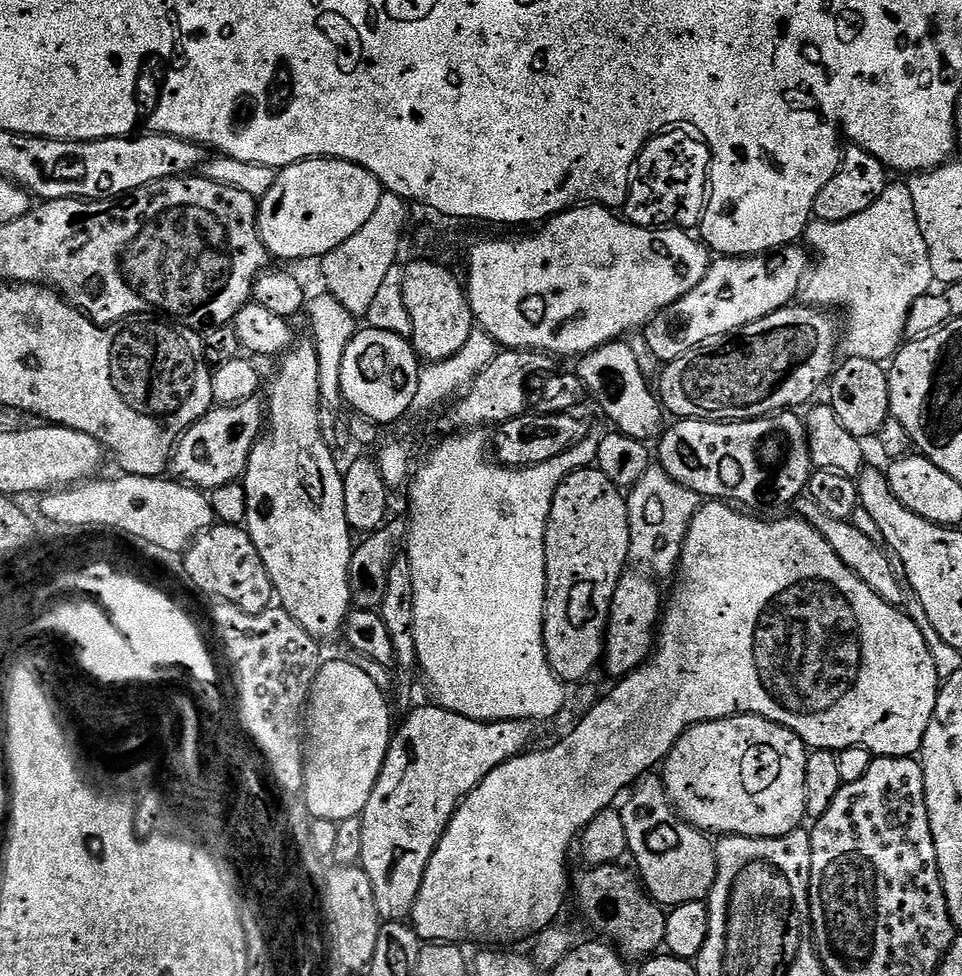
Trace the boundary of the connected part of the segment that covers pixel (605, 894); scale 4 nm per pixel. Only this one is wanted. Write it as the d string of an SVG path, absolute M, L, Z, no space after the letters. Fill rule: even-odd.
M613 862L585 867L585 872L580 872L577 876L575 873L574 896L576 892L580 912L588 919L589 926L596 931L593 933L610 938L611 943L625 957L648 958L663 945L668 917L665 909L646 894L641 881L631 871L628 873L620 867L624 866Z

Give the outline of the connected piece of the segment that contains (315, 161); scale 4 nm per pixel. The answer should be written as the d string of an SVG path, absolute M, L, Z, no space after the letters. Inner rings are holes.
M313 158L279 169L274 186L258 204L264 248L269 257L280 260L324 257L366 225L384 193L380 180L354 162Z

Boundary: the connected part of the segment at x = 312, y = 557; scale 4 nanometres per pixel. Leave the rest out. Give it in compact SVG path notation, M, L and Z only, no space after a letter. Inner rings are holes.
M311 342L293 347L290 354L283 357L284 365L276 372L276 381L268 388L266 395L266 434L261 435L259 441L252 448L250 466L244 471L242 487L246 494L245 521L250 525L250 535L254 546L260 549L262 562L274 581L274 592L277 597L284 596L282 606L291 612L294 619L300 621L300 625L306 628L311 636L323 638L332 636L341 631L344 621L347 620L349 612L353 611L352 595L350 594L350 558L352 557L353 541L348 541L350 529L346 522L346 498L342 491L342 468L332 461L332 452L324 445L324 432L316 421L316 404L318 405L318 374L316 373L316 346Z

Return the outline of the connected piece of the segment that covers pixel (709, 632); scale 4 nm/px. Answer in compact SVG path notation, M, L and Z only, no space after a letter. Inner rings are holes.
M728 502L701 503L692 516L680 551L676 585L672 588L672 597L669 600L667 597L663 605L652 655L629 676L617 679L608 696L601 695L597 703L583 713L584 717L577 722L576 729L565 740L560 740L553 748L544 748L541 752L529 750L510 758L502 766L486 774L484 781L457 806L452 821L448 823L448 829L442 834L426 866L418 898L412 907L410 924L421 941L460 946L465 943L463 940L473 940L480 944L476 946L512 946L515 945L512 944L515 940L524 940L527 936L535 937L545 928L553 927L557 923L556 915L564 904L564 895L567 892L569 895L570 892L568 847L571 844L573 847L574 841L594 817L613 807L617 803L616 799L621 799L620 791L623 788L631 789L637 781L655 769L652 767L656 763L657 767L667 760L678 738L694 724L707 720L724 720L727 716L761 716L798 734L798 738L802 738L802 742L812 750L862 747L872 753L873 757L915 757L919 753L942 683L922 631L897 605L882 602L882 598L878 598L878 594L874 594L874 590L870 590L870 586L866 586L862 578L853 574L846 562L842 562L842 558L834 554L834 550L830 550L830 542L826 542L820 531L812 527L807 520L755 520L752 516L755 515L745 514Z

